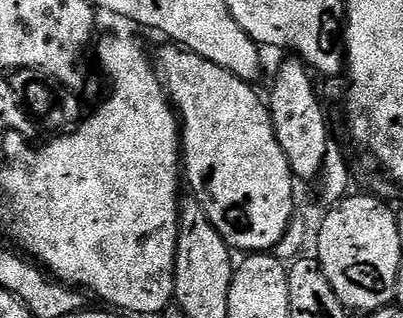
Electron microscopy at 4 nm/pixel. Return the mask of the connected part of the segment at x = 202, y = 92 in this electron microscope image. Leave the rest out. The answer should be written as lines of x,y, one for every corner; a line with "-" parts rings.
165,45
155,63
159,68
161,82
165,84
173,110
177,113
181,129
183,152
183,179
193,190
192,198
207,213
211,225
223,237
223,241
234,252
269,253
285,236
289,224
294,222
293,183
295,176
289,167
287,157
275,137
273,122
264,98
257,96
252,82
227,73
219,65
186,51
176,45

